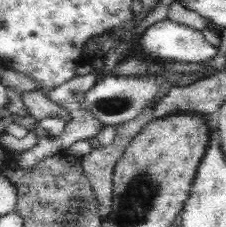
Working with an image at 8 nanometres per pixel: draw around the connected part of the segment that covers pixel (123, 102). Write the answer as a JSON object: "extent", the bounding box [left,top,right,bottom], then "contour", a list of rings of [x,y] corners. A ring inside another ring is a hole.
{"extent":[79,76,159,127],"contour":[[[133,76],[106,77],[100,83],[93,84],[83,93],[79,108],[89,112],[90,117],[102,125],[116,127],[133,120],[137,113],[142,113],[159,91],[159,85],[153,79],[133,79]]]}

